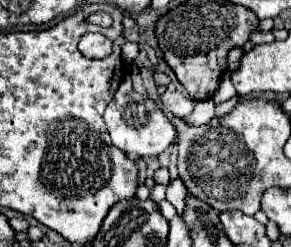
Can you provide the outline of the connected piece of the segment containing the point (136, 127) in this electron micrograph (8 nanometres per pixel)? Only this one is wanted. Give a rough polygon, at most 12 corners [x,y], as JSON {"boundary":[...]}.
{"boundary":[[130,80],[106,106],[112,144],[140,158],[162,154],[172,122]]}

